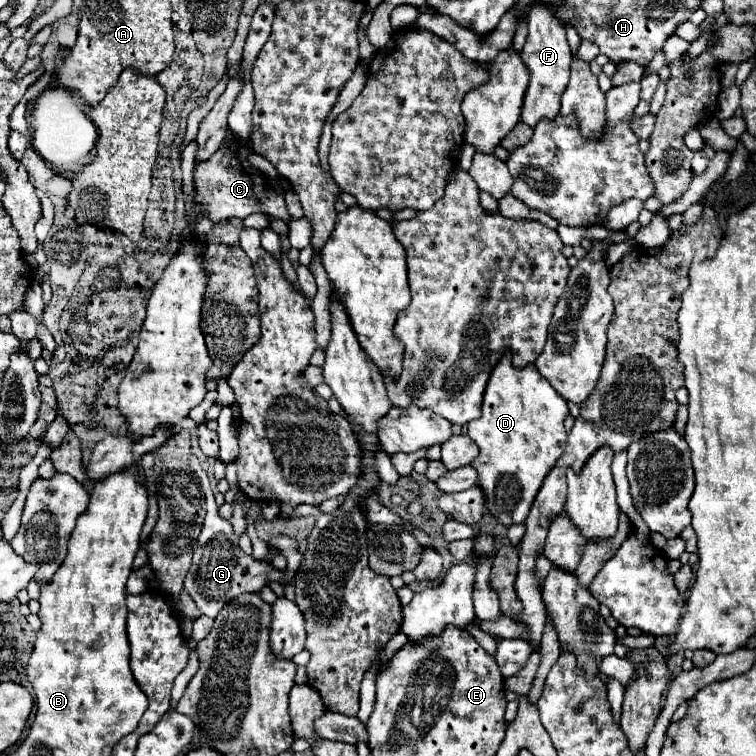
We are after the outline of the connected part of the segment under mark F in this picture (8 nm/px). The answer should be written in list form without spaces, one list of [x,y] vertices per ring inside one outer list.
[[[535,3],[533,7],[535,9],[531,9],[529,13],[527,43],[521,51],[523,63],[529,69],[529,85],[527,85],[527,93],[525,93],[523,107],[521,107],[521,119],[529,127],[535,127],[541,119],[555,119],[559,115],[561,95],[569,81],[569,63],[573,59],[571,49],[565,39],[565,29],[557,21],[557,17],[551,13],[551,9],[545,7],[543,3]]]

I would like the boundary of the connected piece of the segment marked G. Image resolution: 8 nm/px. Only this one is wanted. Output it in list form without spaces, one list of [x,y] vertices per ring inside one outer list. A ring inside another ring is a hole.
[[[190,455],[190,465],[194,470],[199,485],[205,493],[206,515],[203,521],[203,529],[197,537],[197,549],[193,553],[193,565],[185,577],[185,591],[189,593],[189,597],[195,601],[195,605],[209,617],[215,617],[219,613],[219,609],[223,609],[229,601],[237,599],[241,593],[251,593],[251,591],[261,591],[261,587],[267,583],[267,579],[271,581],[283,581],[283,571],[273,569],[269,563],[265,561],[257,561],[251,555],[245,555],[239,549],[237,537],[231,529],[231,523],[225,521],[219,515],[218,505],[215,502],[214,493],[211,490],[207,473],[202,469],[198,458]]]

